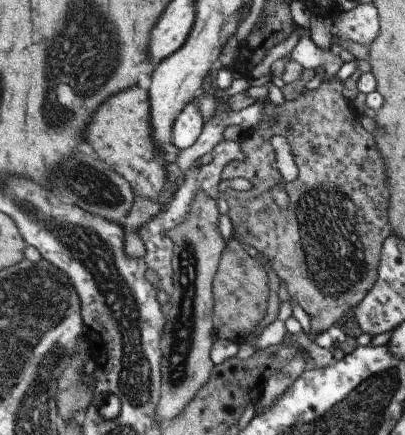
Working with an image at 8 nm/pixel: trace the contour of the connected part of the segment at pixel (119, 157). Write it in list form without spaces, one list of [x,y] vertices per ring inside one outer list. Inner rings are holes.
[[[140,87],[120,91],[98,107],[92,123],[88,123],[86,127],[86,141],[96,151],[100,161],[104,161],[114,173],[118,173],[128,182],[135,196],[157,199],[160,189],[164,187],[166,164],[160,149],[154,147],[148,111],[150,107],[147,91],[142,91]]]

